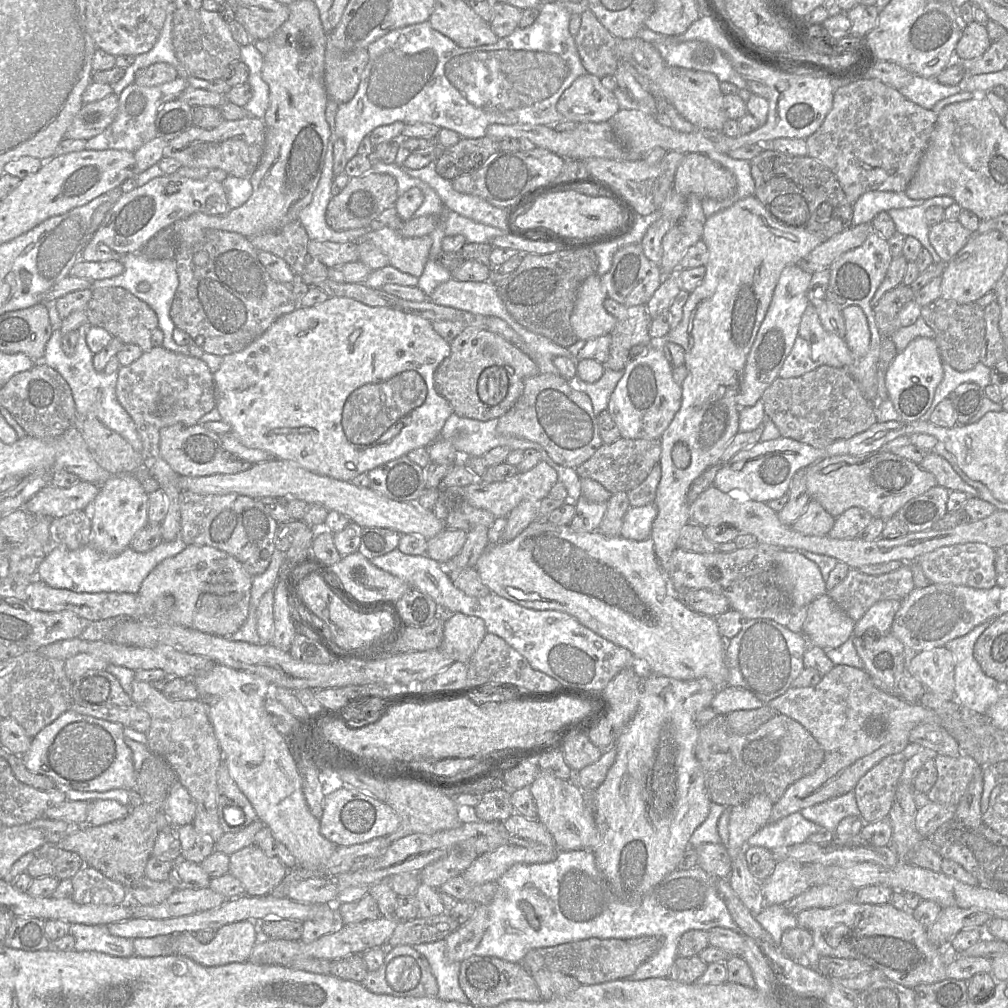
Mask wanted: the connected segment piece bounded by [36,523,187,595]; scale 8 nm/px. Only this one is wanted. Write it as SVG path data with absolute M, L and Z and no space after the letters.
M181 523L180 532L174 541L162 541L155 548L147 552L136 552L131 546L124 549L122 552L115 555L108 555L95 549L91 544L83 546L77 550L65 550L59 546L52 546L42 560L36 571L36 577L52 588L68 589L74 592L118 592L118 593L138 593L143 580L146 576L164 559L175 556L185 549L187 545L181 538Z

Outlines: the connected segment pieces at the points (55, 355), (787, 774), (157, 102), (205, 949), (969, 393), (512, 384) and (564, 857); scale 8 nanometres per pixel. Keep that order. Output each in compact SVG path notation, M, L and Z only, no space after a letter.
M88 324L87 326L80 327L77 330L79 332L79 337L75 351L71 355L65 354L62 349L61 340L63 335L61 334L61 331L59 329L53 330L46 345L43 363L56 370L68 383L79 418L83 420L89 411L94 411L102 424L118 433L133 447L135 451L141 453L142 441L136 429L136 425L130 415L117 400L116 384L118 380L118 371L107 375L103 371L96 371L93 367L94 354L89 349L86 342L86 333L90 326L91 325Z
M775 714L758 729L745 735L731 730L727 722L727 715L717 715L706 725L699 727L695 755L704 770L711 803L732 808L747 802L757 794L768 796L775 804L790 785L812 774L820 767L824 760L824 749L799 722L783 714Z
M180 76L157 86L129 84L118 96L118 110L114 120L101 133L86 142L87 150L126 150L132 153L156 135L155 120L159 109L168 101L179 97L189 86L187 79Z
M242 920L219 928L209 943L201 943L195 933L170 934L171 954L186 956L203 966L247 962L256 944L254 921Z
M975 383L960 384L949 395L949 399L956 412L956 425L967 425L982 406L985 398L984 389Z
M464 327L450 342L450 354L434 372L435 390L460 417L487 421L499 418L517 402L525 382L539 374L536 363L514 344L488 329Z
M559 850L551 862L514 864L497 880L496 894L487 905L488 927L474 954L521 963L524 956L536 948L589 938L657 936L662 940L658 951L626 979L664 978L677 957L678 942L686 931L709 931L714 927L740 930L718 894L717 879L699 865L688 870L676 869L647 893L627 898L616 893L598 869L591 851Z

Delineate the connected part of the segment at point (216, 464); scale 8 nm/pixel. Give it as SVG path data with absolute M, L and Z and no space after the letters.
M176 423L160 429L159 451L170 467L182 476L198 477L212 474L235 474L249 469L253 464L234 457L225 451L220 436L201 424Z

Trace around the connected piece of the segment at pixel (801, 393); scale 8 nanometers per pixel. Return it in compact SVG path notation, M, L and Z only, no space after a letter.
M820 365L799 377L777 377L761 396L766 418L772 420L780 435L817 449L824 449L836 440L846 440L867 430L877 422L874 406L862 395L847 369Z

